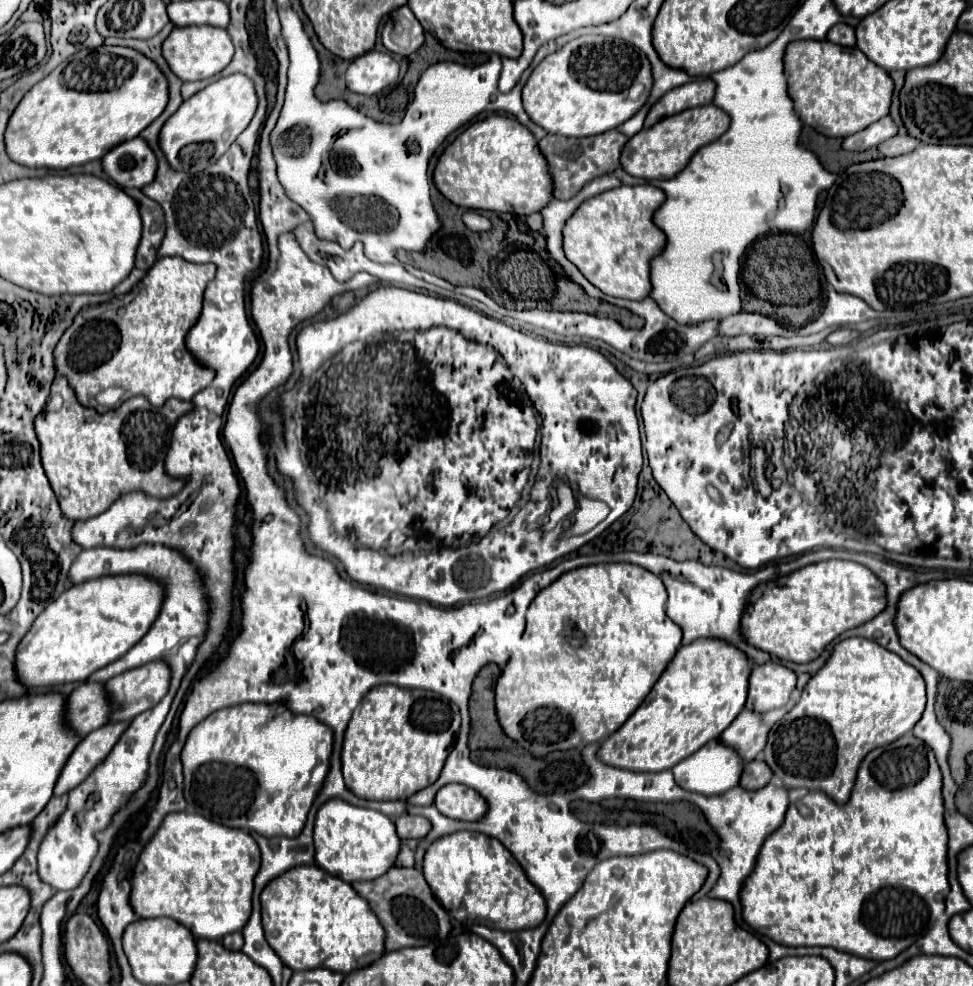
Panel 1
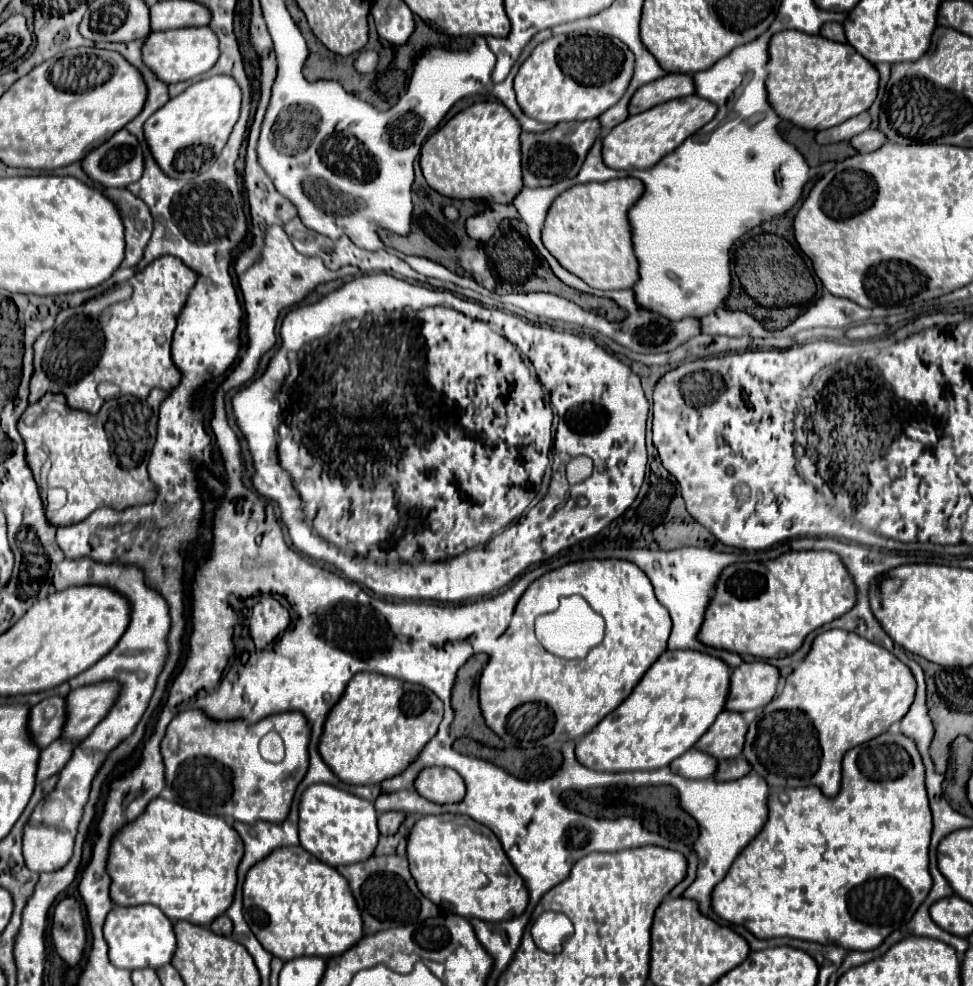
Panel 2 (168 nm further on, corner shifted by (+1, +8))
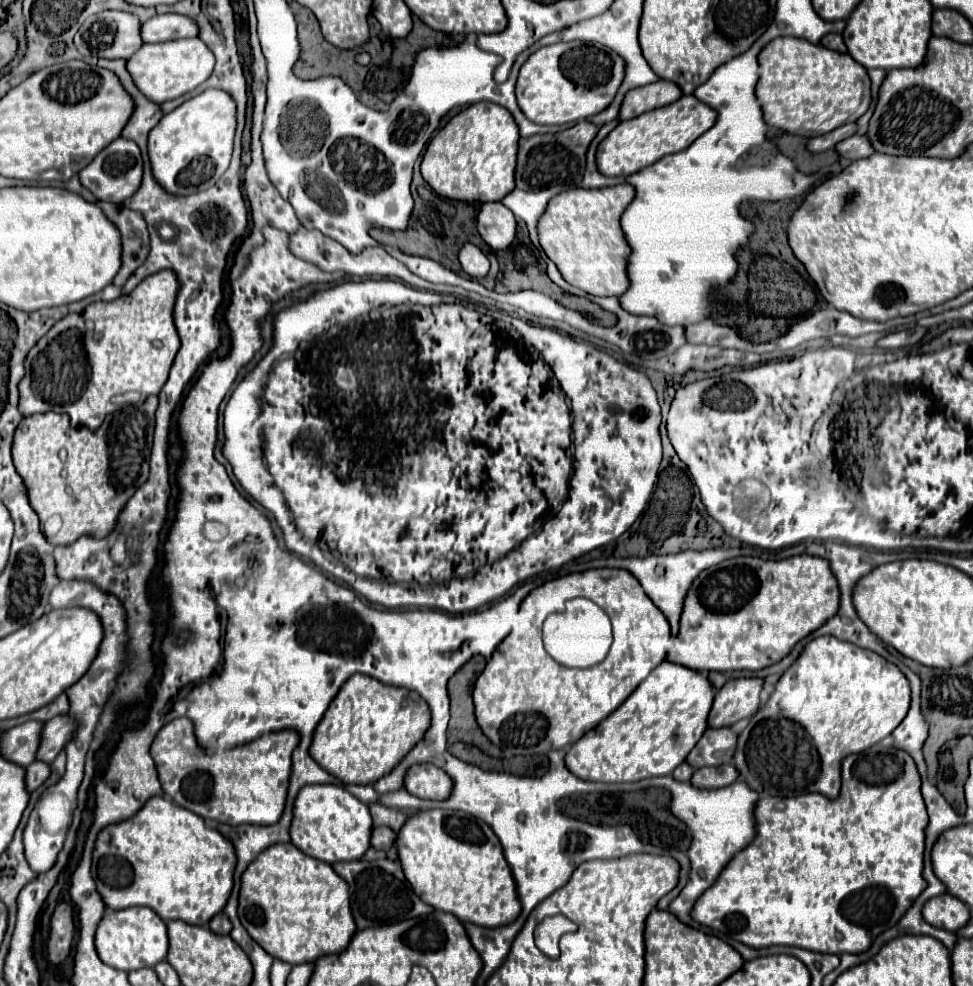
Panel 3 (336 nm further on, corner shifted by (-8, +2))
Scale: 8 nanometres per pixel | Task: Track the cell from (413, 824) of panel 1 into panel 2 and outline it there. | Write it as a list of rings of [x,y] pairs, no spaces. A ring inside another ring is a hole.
[[[384,812],[378,816],[378,830],[382,836],[390,836],[396,834],[398,826],[402,824],[404,814],[402,812]]]

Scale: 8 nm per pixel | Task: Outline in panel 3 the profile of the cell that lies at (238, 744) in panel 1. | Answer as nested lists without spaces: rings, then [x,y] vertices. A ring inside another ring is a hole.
[[[177,718],[161,728],[151,756],[155,760],[163,792],[185,810],[215,822],[231,826],[239,824],[275,824],[285,810],[289,788],[289,774],[293,764],[293,750],[299,734],[295,730],[277,730],[261,738],[233,746],[227,750],[205,752],[193,734],[189,718]]]

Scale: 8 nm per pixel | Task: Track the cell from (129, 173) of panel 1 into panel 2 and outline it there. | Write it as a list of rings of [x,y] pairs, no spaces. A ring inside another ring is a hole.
[[[126,128],[118,130],[110,140],[84,156],[82,170],[104,188],[126,188],[140,180],[144,160],[136,136]]]

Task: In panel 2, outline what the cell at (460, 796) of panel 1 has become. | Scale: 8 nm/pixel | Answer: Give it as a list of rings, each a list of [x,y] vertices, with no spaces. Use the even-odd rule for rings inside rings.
[[[440,766],[424,768],[414,780],[414,788],[420,796],[436,804],[460,802],[466,792],[464,780],[460,778],[460,774],[452,768],[440,768]]]

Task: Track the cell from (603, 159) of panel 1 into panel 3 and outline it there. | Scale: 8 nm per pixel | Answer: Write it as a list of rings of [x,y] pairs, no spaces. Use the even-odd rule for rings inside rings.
[[[579,120],[573,128],[557,134],[535,134],[533,138],[521,138],[519,160],[515,170],[515,182],[521,190],[541,190],[553,184],[559,186],[581,186],[581,176],[585,174],[585,154],[591,140],[597,136],[597,126],[587,120]]]

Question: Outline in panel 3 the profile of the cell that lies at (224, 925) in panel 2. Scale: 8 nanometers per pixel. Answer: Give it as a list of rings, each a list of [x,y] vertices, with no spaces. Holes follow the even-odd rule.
[[[219,914],[217,918],[213,918],[213,922],[209,922],[209,928],[217,934],[229,934],[231,932],[231,920],[227,918],[227,914]]]

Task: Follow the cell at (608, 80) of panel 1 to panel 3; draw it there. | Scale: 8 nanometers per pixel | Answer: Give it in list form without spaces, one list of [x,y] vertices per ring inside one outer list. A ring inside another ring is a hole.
[[[557,42],[543,46],[521,66],[517,80],[517,102],[523,114],[537,124],[571,124],[603,112],[617,96],[625,78],[625,60],[597,44]]]

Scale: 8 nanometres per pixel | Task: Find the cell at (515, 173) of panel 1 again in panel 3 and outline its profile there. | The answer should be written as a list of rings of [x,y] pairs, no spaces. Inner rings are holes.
[[[479,102],[441,128],[429,142],[421,174],[425,182],[443,198],[463,202],[499,202],[515,190],[519,130],[507,108],[491,102]]]

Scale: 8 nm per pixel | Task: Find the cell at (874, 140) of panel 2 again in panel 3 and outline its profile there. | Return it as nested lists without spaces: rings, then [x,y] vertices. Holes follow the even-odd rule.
[[[851,136],[851,138],[847,138],[847,140],[843,140],[843,142],[839,142],[837,146],[835,146],[835,150],[843,156],[843,158],[847,158],[847,160],[859,160],[859,158],[865,158],[865,156],[871,156],[875,150],[873,150],[873,146],[869,146],[869,142],[867,142],[867,138],[865,136]]]

